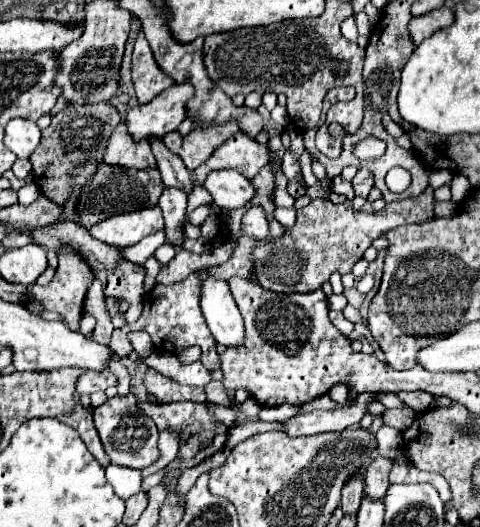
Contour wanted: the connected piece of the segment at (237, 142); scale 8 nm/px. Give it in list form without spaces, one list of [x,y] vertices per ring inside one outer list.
[[[238,131],[236,135],[232,135],[232,139],[228,139],[228,143],[224,143],[224,147],[218,147],[216,155],[212,155],[208,163],[196,169],[196,175],[198,181],[202,183],[208,171],[234,169],[250,179],[268,163],[270,163],[270,143],[262,145],[254,137]]]

